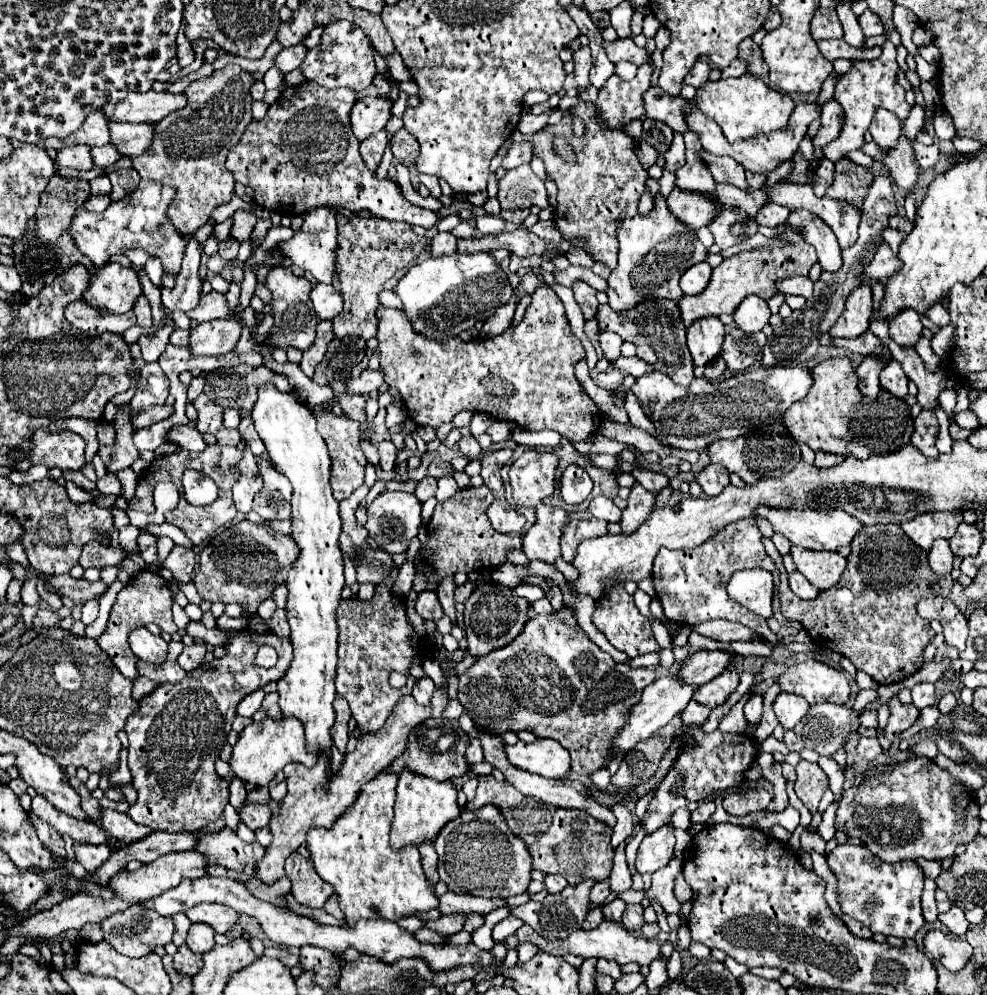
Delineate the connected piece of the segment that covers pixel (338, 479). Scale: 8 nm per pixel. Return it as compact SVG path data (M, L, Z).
M319 412L317 414L317 430L323 436L323 440L327 442L329 452L331 452L331 460L333 460L333 466L331 466L333 496L335 496L335 500L349 498L353 494L353 490L357 490L363 484L365 466L367 466L367 460L365 460L363 450L359 446L359 436L361 436L359 424L347 416L335 416L333 412L325 412L325 414Z

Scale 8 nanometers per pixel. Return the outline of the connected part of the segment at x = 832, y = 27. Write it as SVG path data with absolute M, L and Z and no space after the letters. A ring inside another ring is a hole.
M819 8L811 20L811 34L815 40L843 38L843 28L837 18L837 12L831 8Z

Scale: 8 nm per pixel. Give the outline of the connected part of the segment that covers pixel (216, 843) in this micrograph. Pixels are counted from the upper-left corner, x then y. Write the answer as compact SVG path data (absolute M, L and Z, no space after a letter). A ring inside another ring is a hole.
M227 826L217 832L203 832L199 836L199 844L195 844L195 852L203 854L209 864L219 864L223 868L255 874L255 862L263 858L265 848L259 842L243 842L233 830Z

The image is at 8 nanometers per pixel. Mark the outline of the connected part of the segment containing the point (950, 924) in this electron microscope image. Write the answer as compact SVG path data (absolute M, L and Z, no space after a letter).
M953 906L953 908L951 908L949 912L945 912L945 914L939 914L939 922L949 928L949 934L951 934L951 936L965 936L965 932L967 932L967 928L969 928L969 922L967 922L963 910L957 908L957 906Z

